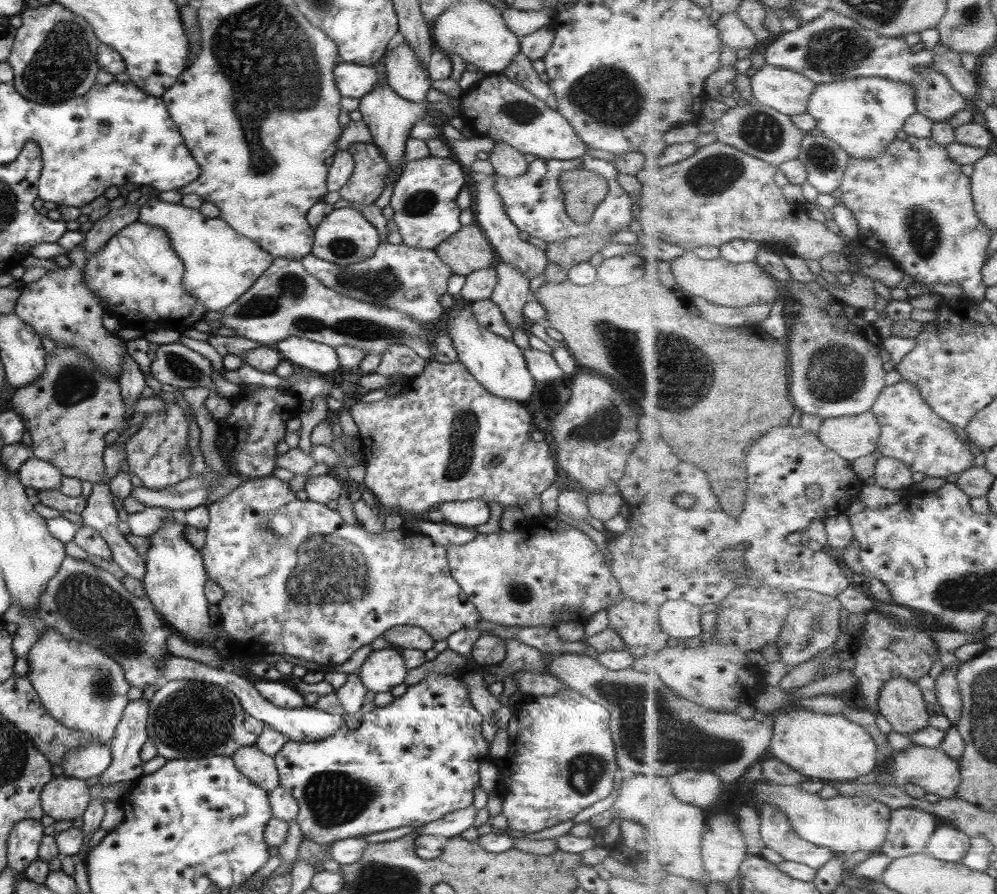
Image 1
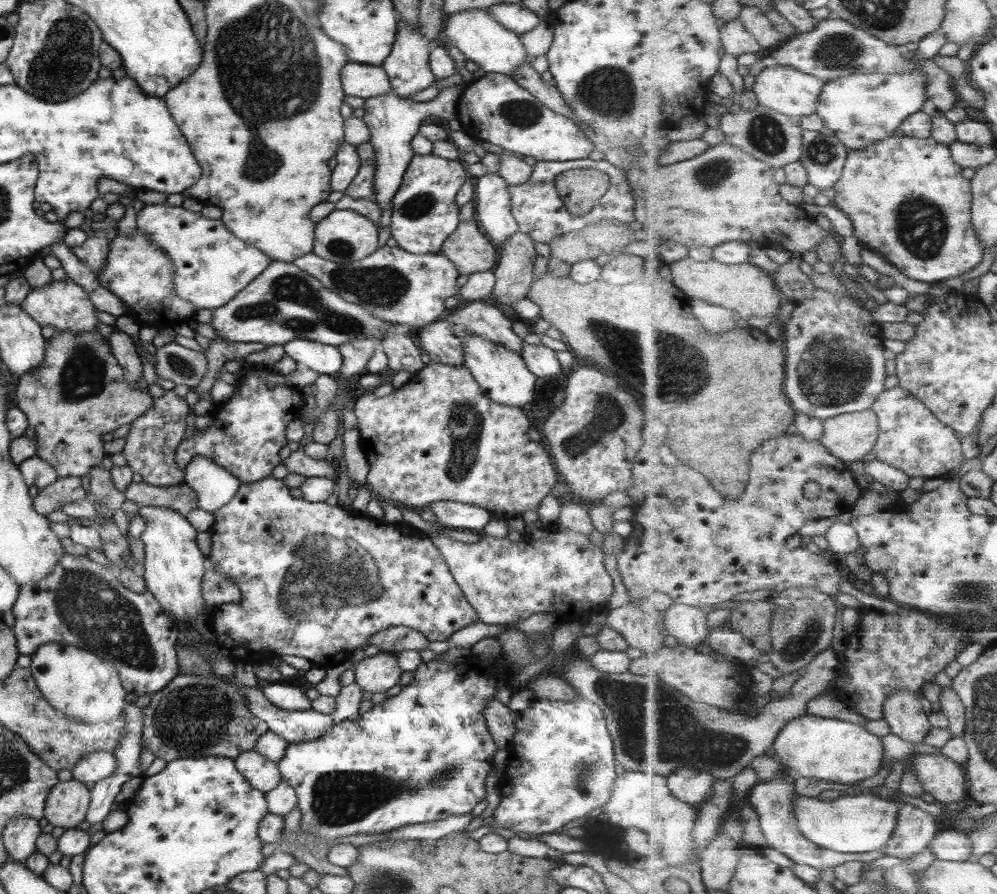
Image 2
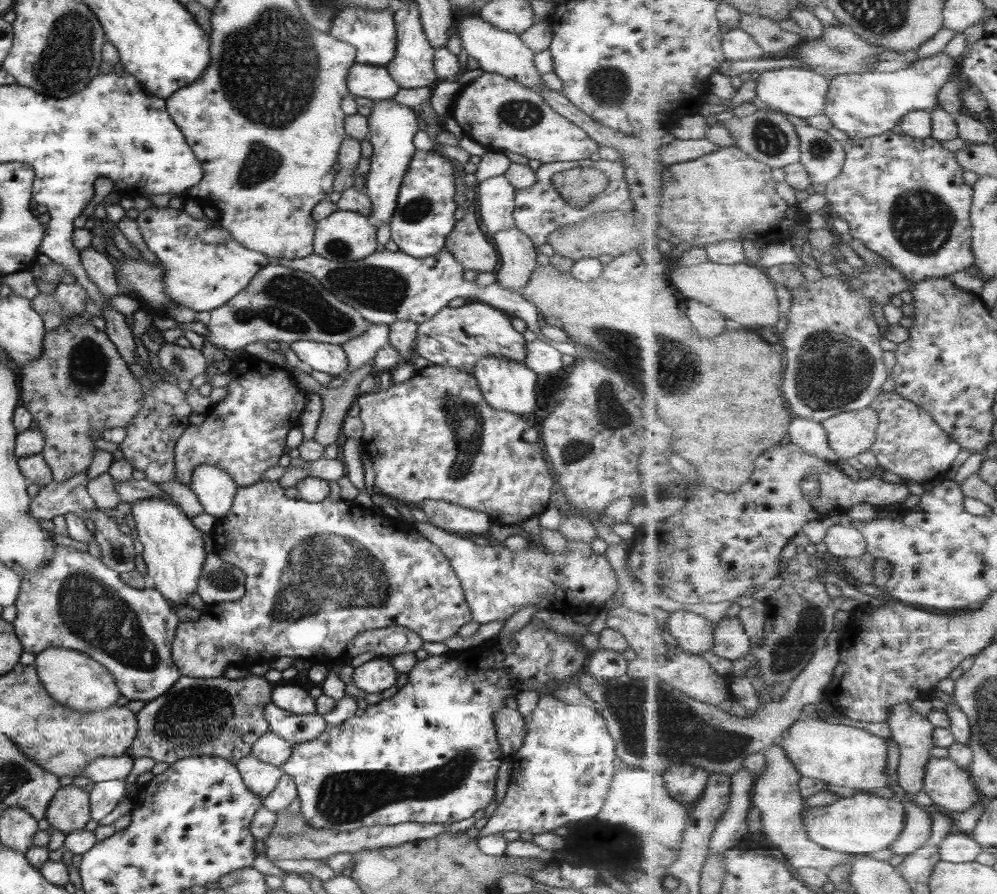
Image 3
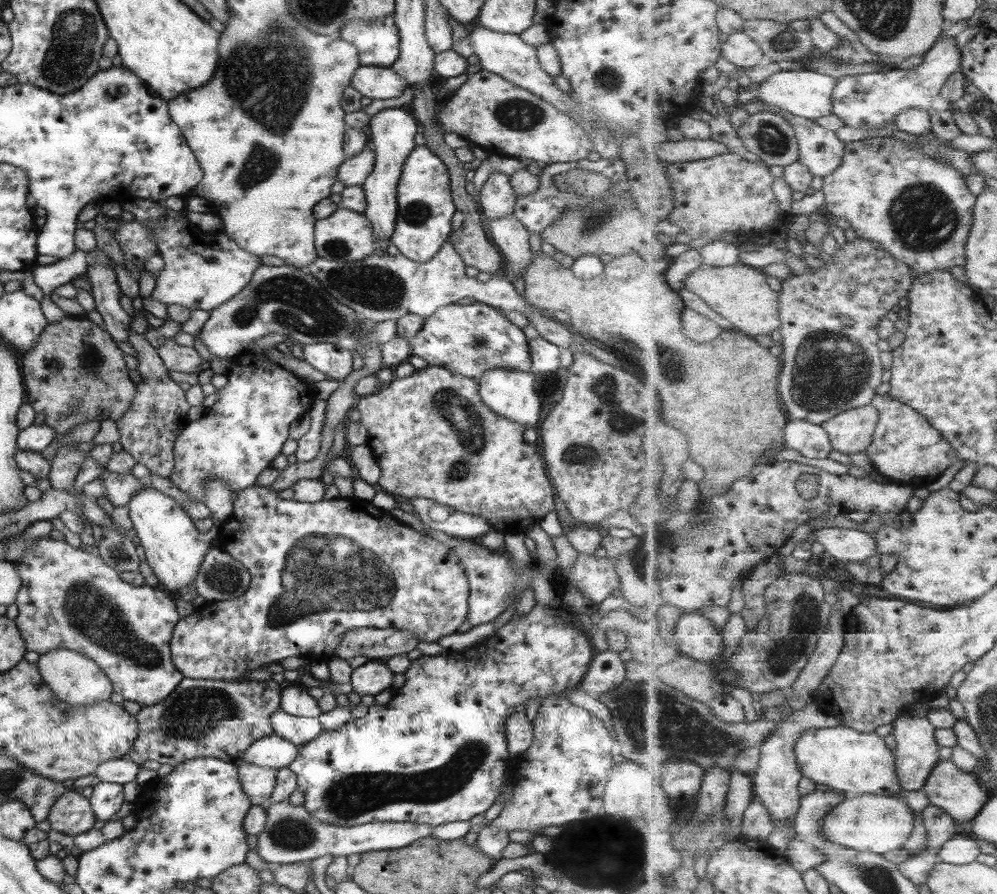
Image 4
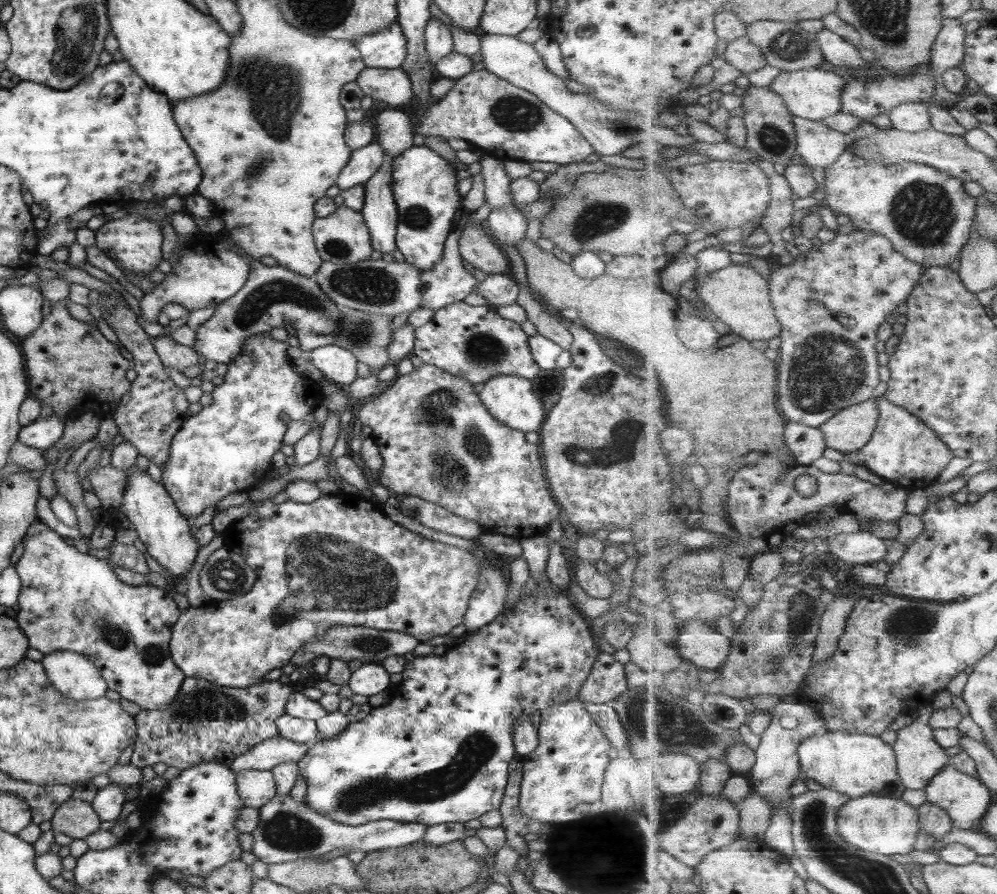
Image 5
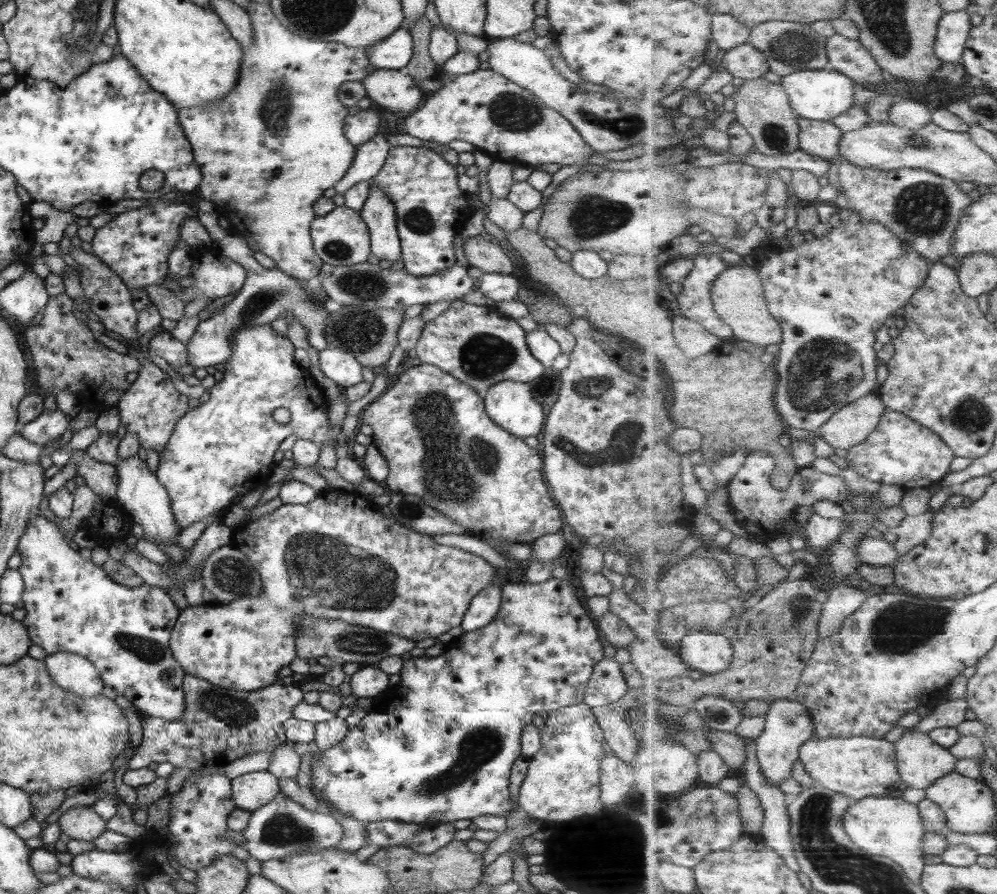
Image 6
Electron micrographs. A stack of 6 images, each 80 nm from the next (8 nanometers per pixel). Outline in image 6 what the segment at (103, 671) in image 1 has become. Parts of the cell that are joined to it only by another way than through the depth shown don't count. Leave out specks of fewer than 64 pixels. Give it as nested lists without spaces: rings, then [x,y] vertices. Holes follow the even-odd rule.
[[[55,652],[47,655],[43,661],[47,674],[61,690],[81,698],[100,694],[102,679],[86,658],[70,652]]]

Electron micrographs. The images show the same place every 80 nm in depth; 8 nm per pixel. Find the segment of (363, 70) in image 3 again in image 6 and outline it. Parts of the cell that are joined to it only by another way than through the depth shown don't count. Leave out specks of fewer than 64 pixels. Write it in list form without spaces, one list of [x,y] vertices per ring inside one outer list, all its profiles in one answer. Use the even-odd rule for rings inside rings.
[[[376,69],[362,78],[365,96],[403,119],[421,104],[421,88],[404,71]]]

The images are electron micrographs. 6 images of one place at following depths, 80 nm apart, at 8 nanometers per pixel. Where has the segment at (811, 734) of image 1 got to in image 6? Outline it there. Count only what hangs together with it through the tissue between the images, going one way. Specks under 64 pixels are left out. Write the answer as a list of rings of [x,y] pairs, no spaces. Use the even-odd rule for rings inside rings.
[[[870,736],[808,740],[800,750],[800,762],[816,784],[845,793],[856,801],[865,797],[901,798],[908,784],[902,779],[895,742]]]

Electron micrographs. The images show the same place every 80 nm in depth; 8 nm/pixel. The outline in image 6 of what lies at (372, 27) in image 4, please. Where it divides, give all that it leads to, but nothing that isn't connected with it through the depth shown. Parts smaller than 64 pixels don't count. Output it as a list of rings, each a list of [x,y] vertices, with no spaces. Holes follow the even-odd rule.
[[[400,26],[393,29],[383,40],[364,48],[369,65],[375,69],[403,71],[411,60],[412,36]]]

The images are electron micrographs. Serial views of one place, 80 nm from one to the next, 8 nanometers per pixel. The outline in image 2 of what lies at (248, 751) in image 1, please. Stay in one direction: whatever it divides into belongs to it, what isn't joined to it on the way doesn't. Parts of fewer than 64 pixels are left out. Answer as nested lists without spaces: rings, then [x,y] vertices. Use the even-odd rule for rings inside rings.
[[[253,749],[240,752],[234,765],[250,786],[262,793],[273,790],[281,781],[277,765]]]

